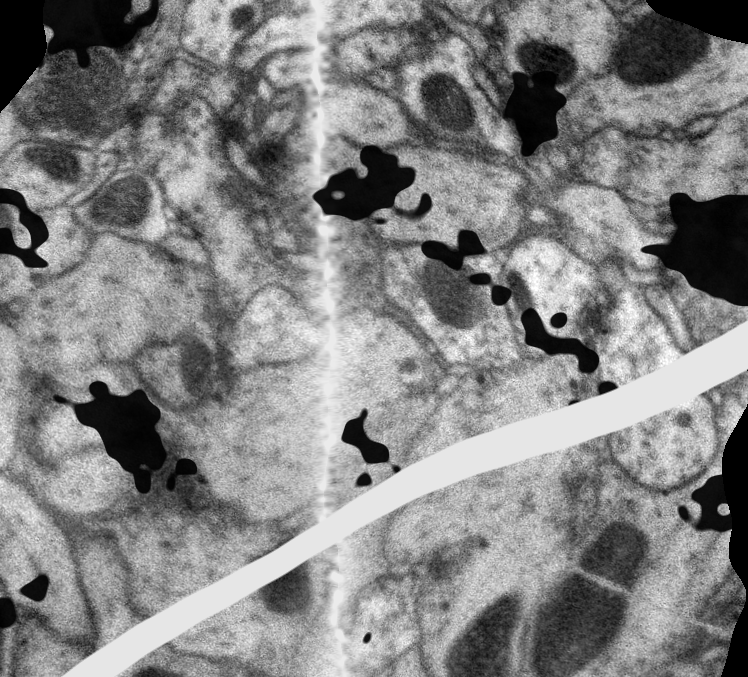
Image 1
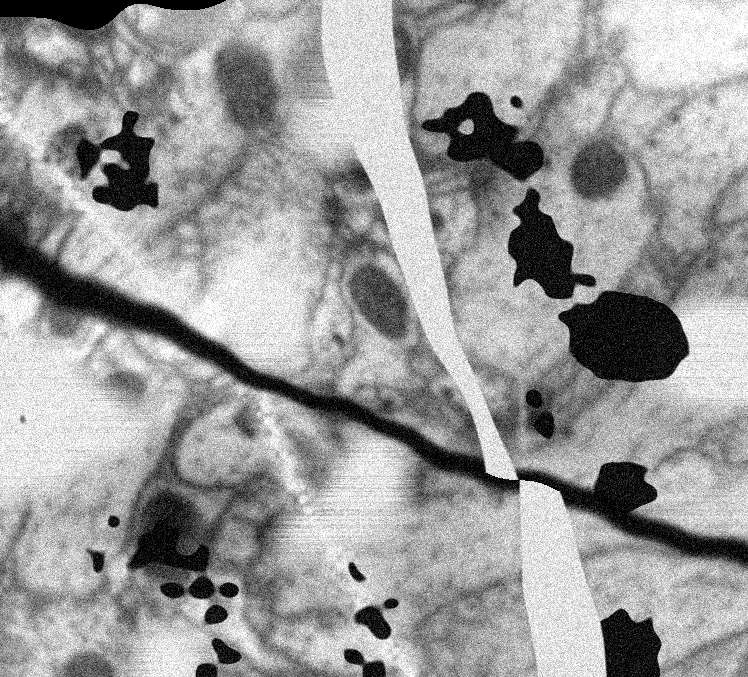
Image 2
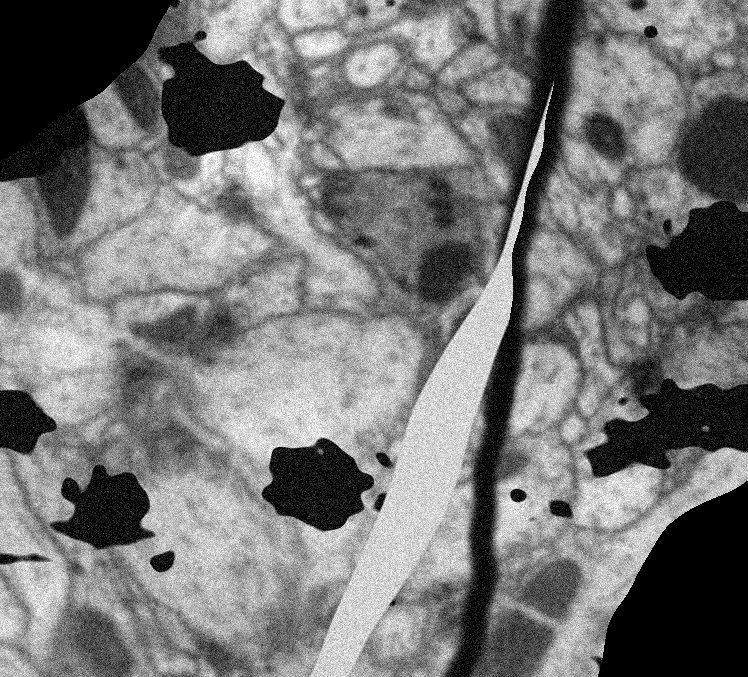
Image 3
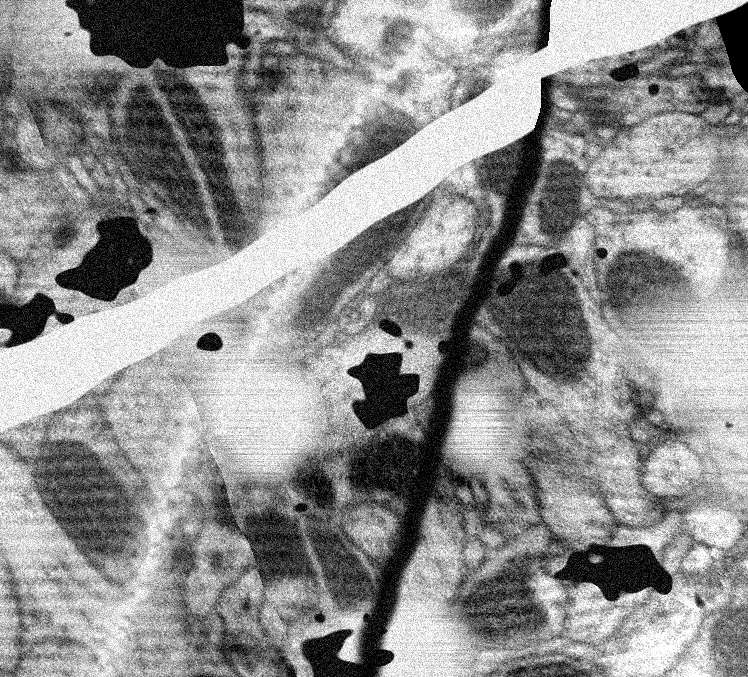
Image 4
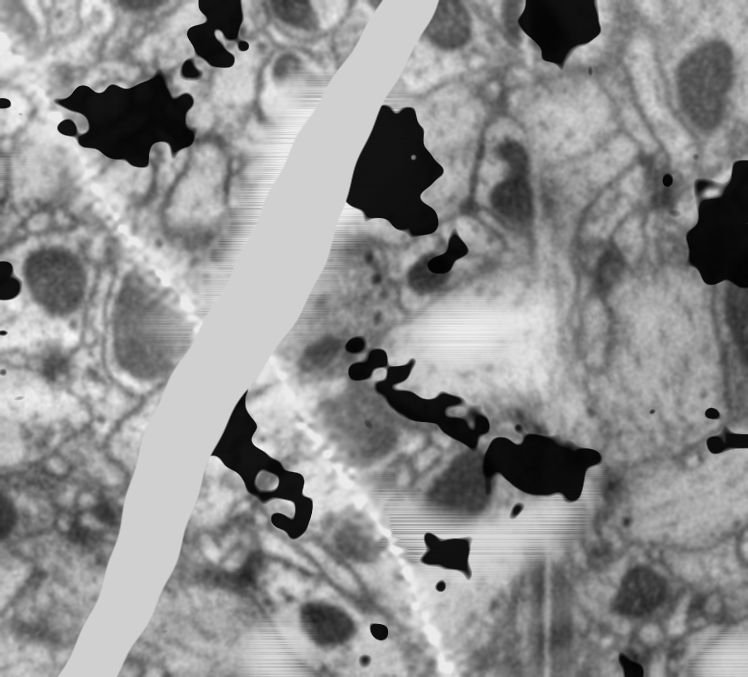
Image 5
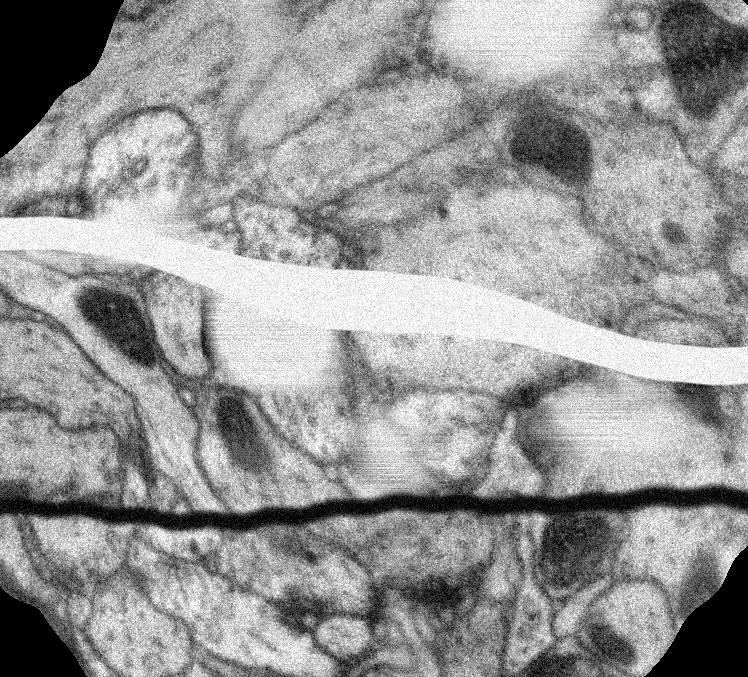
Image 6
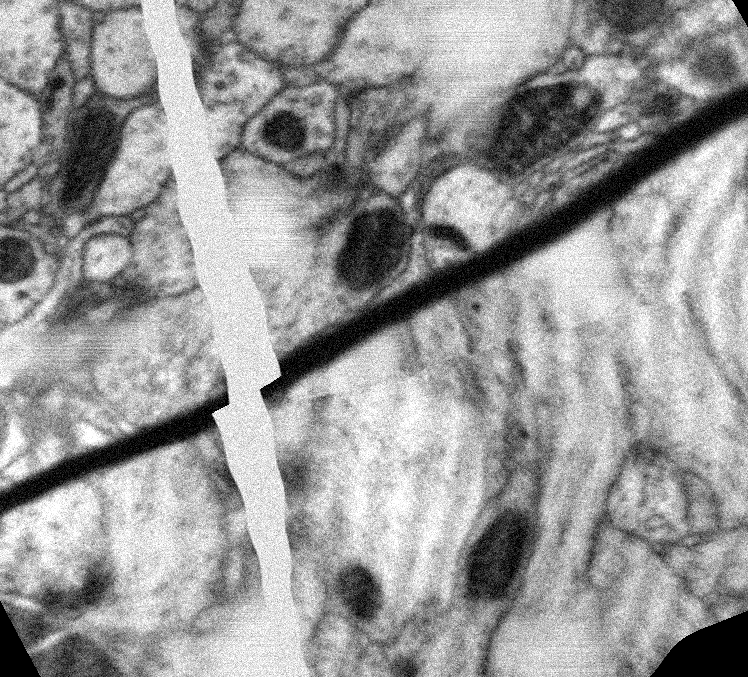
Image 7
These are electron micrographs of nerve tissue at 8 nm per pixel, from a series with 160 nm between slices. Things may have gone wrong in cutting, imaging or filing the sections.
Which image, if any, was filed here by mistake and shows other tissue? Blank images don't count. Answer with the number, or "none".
none

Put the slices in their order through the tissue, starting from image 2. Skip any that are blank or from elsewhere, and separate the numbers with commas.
2, 7, 6, 1, 3, 5, 4

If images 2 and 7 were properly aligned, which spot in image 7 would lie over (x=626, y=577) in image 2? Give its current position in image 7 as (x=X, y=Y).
(x=740, y=367)

